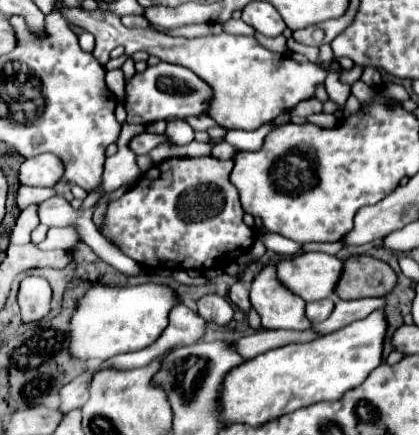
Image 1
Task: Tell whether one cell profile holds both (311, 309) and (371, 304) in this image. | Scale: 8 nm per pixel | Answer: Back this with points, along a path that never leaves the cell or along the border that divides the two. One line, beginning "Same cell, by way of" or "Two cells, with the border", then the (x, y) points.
Two cells, with the border (313, 325), (321, 324), (322, 322), (324, 322), (324, 320), (327, 320), (330, 317), (330, 314), (334, 311), (335, 308), (336, 298)

